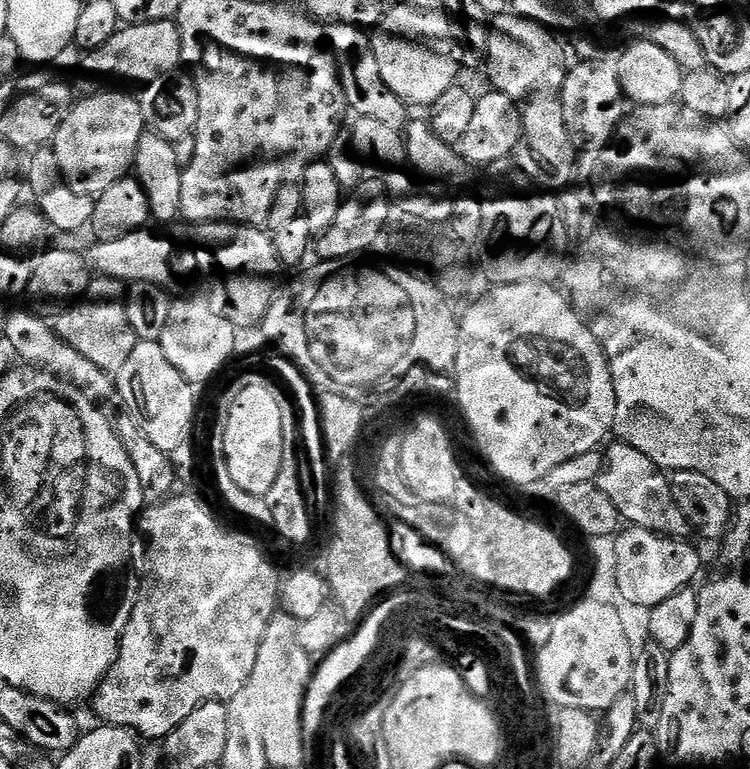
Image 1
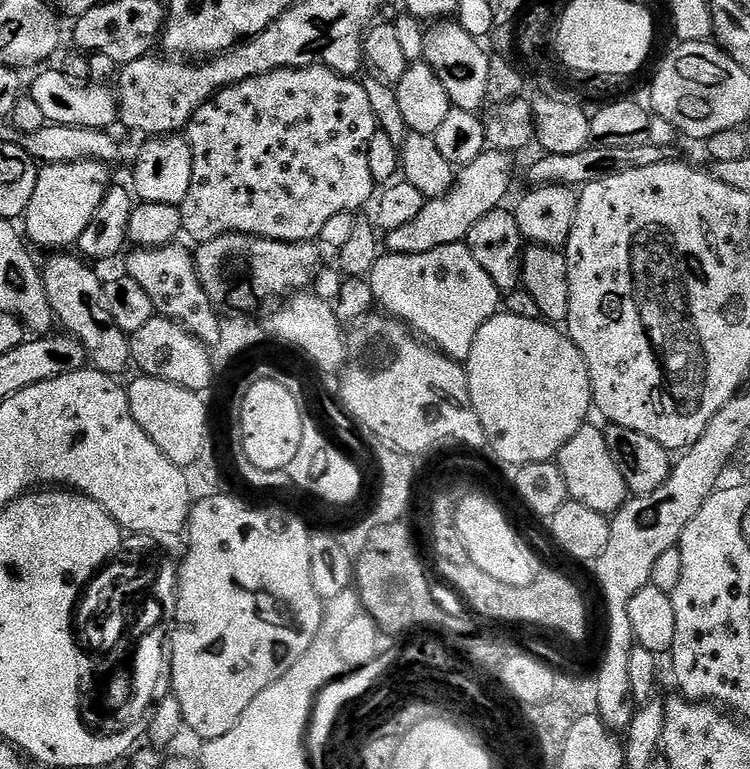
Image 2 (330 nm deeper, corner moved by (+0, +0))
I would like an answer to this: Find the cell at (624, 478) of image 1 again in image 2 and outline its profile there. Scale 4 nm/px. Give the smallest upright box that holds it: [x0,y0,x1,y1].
[554,422,630,514]

